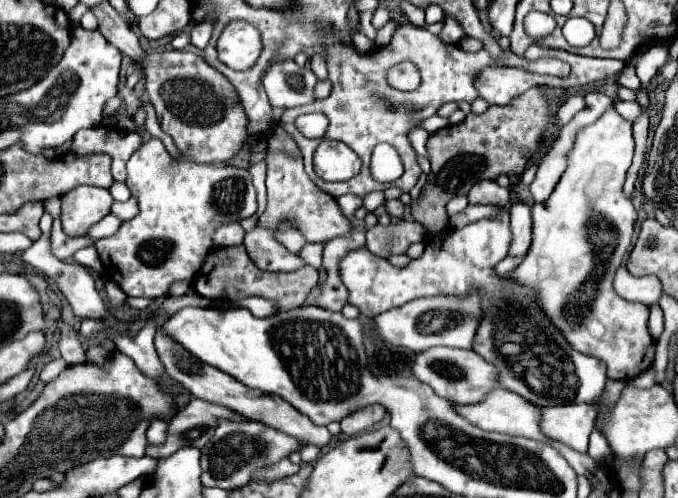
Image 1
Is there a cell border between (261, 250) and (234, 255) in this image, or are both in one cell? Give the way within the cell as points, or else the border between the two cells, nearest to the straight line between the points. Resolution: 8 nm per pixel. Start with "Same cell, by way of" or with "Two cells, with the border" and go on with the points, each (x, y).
Two cells, with the border (243, 243), (249, 258), (259, 270), (267, 272), (294, 272), (305, 267), (306, 264)

